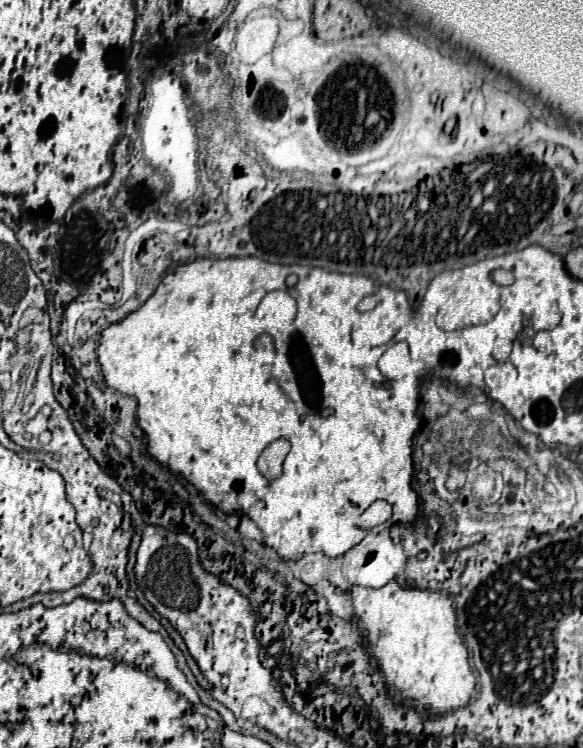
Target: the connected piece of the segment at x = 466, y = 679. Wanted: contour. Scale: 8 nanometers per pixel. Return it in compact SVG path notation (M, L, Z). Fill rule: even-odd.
M396 581L378 591L356 587L354 613L360 615L370 655L376 659L396 697L440 715L464 707L476 695L476 677L468 663L468 649L458 635L456 613L448 595L402 587Z

